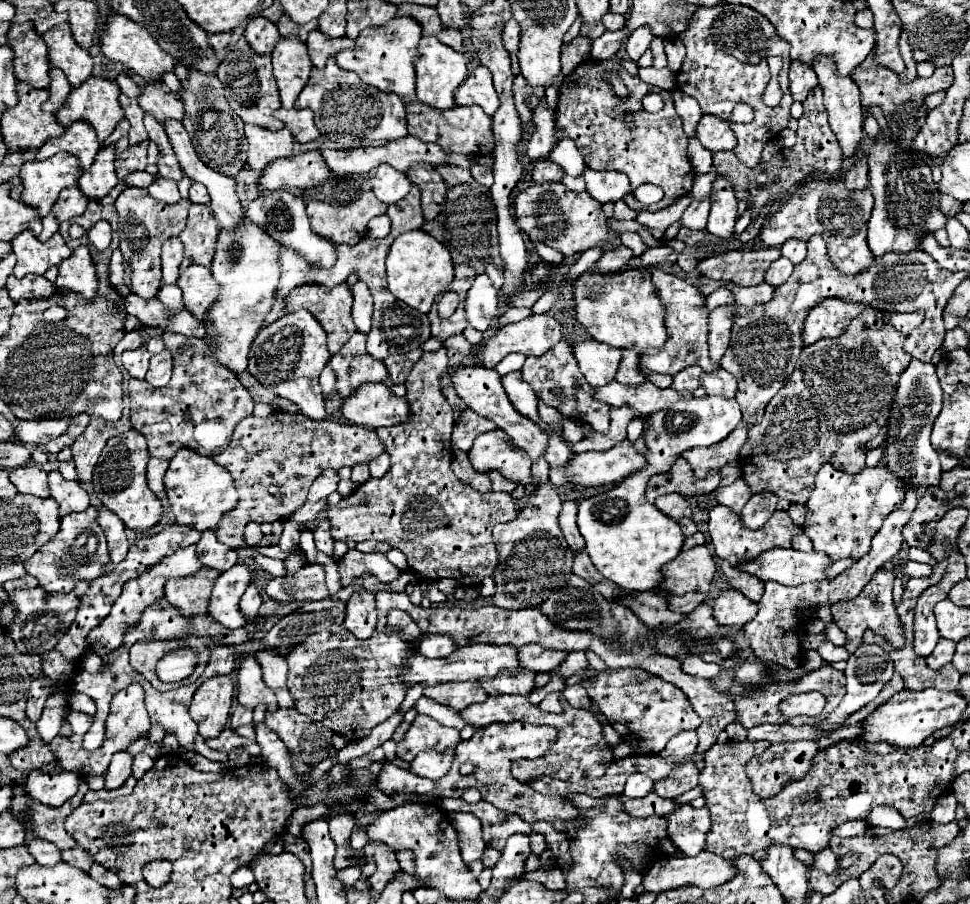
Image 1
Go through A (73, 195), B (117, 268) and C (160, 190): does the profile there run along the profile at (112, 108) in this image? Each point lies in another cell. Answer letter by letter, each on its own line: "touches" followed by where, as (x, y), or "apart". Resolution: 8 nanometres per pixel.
A: apart
B: apart
C: apart

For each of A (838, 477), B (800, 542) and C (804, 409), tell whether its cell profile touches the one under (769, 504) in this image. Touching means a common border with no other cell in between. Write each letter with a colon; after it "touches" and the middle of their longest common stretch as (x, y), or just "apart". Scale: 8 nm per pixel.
A: apart
B: apart
C: touches (767, 491)

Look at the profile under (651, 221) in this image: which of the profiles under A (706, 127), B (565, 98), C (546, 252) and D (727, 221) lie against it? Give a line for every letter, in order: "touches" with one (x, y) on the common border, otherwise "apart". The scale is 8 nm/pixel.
A: apart
B: touches (672, 203)
C: apart
D: apart

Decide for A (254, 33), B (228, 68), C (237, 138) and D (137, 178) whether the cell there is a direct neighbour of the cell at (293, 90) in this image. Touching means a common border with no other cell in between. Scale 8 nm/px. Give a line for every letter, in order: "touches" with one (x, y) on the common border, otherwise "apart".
A: touches (274, 46)
B: touches (275, 82)
C: apart
D: apart

